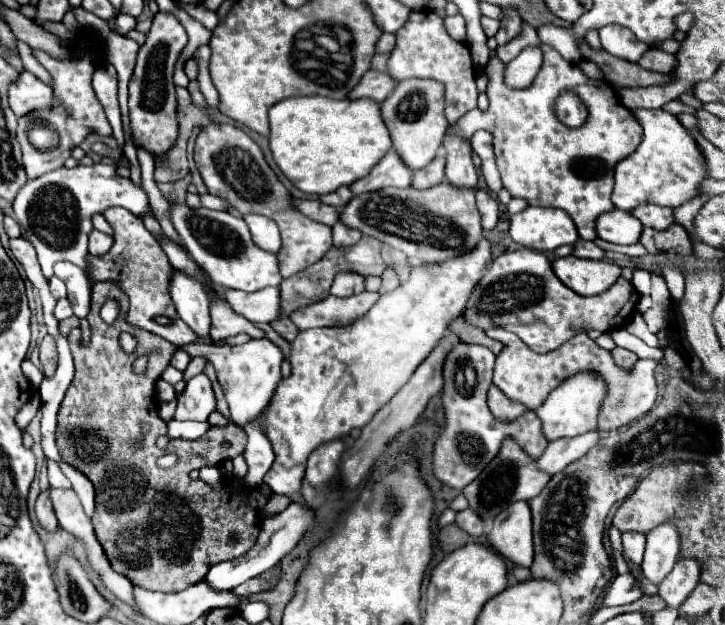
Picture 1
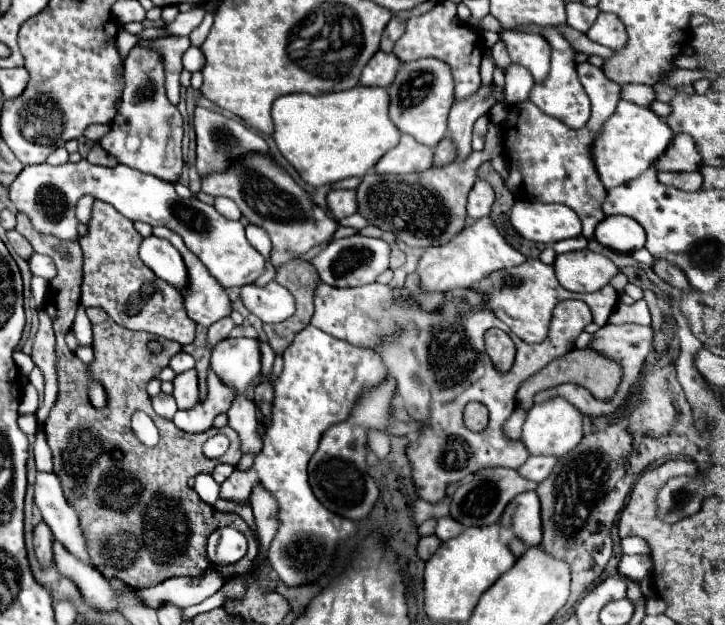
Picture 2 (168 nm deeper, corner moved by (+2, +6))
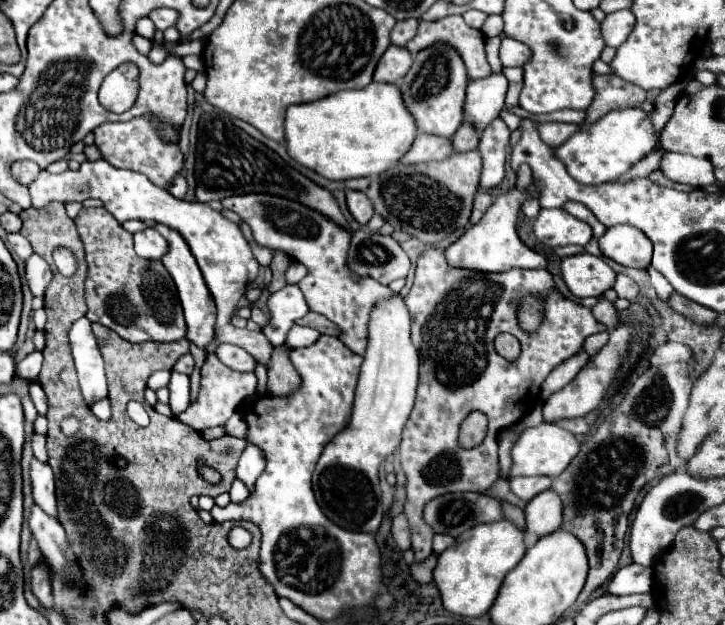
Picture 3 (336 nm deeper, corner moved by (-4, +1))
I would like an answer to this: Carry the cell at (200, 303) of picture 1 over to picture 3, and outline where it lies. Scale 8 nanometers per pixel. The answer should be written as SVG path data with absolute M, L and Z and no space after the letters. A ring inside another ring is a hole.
M145 229L135 233L135 253L143 259L161 261L169 253L169 245L155 229Z

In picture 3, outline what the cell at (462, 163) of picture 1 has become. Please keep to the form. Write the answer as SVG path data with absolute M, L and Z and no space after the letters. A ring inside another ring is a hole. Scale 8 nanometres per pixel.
M491 73L483 81L473 81L467 87L463 117L477 131L483 131L493 119L499 117L505 105L507 79L503 73Z

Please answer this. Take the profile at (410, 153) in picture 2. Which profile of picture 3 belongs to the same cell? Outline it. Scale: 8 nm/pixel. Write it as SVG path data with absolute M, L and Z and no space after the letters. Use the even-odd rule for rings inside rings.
M417 135L411 149L405 153L401 163L415 165L415 163L427 163L427 161L443 161L453 153L451 139L443 137L431 137L431 135Z

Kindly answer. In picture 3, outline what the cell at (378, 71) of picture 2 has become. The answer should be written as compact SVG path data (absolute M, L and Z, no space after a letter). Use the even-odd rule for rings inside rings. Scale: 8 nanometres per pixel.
M389 45L389 49L379 59L379 65L375 69L373 81L397 83L401 77L405 77L405 73L411 67L411 63L413 63L413 55L407 53L407 49Z

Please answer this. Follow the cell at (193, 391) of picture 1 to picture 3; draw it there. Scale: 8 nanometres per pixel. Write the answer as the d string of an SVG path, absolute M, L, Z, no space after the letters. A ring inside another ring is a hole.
M173 371L171 381L169 381L169 391L171 391L169 405L171 405L173 413L175 415L183 413L191 405L191 381L189 381L189 375L181 375L181 373Z

